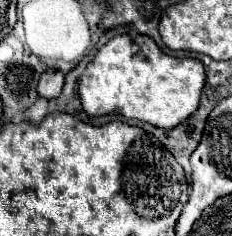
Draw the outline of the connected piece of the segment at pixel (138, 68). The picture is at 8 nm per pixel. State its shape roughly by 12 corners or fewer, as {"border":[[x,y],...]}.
{"border":[[113,37],[79,79],[83,109],[169,129],[205,67],[151,37]]}

